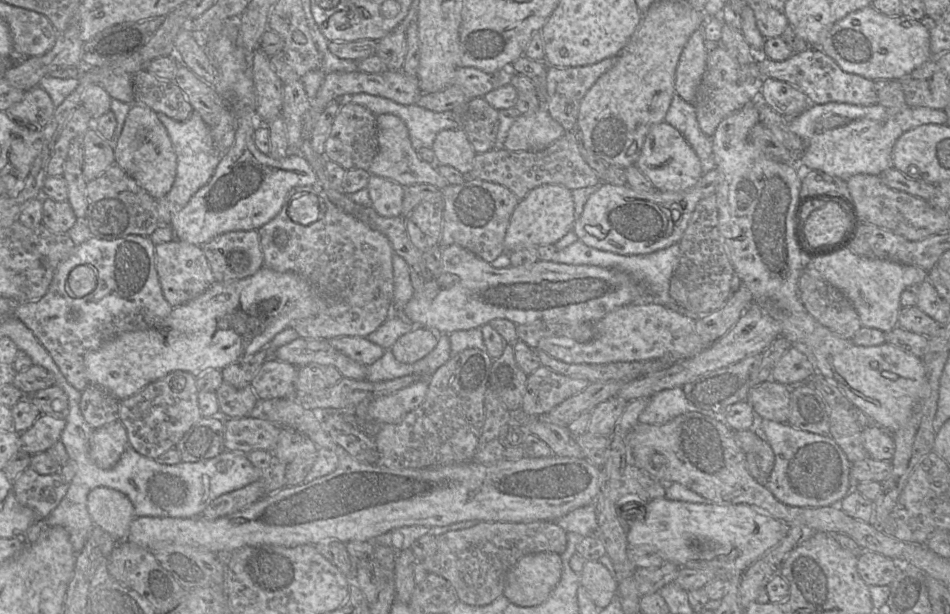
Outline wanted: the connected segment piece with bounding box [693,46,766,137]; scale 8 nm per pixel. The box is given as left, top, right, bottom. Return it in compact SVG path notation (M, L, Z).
M723 46L710 51L706 69L693 103L701 131L706 136L713 137L722 120L742 109L746 104L760 98L765 79L766 77L760 72L757 62L740 64Z

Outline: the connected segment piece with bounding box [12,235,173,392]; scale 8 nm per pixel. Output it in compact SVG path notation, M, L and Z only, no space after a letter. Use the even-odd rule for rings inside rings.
M141 235L116 240L94 236L59 263L43 298L14 304L13 316L34 332L67 382L78 391L90 386L84 364L88 353L122 333L158 328L171 313L173 307L164 297L157 270L156 246L150 237ZM80 265L95 268L97 286L87 296L76 298L71 296L68 277Z

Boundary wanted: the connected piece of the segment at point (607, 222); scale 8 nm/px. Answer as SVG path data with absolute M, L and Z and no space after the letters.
M717 169L704 173L690 188L679 192L637 191L628 185L603 182L587 200L573 231L585 245L619 255L650 254L682 239L697 203L715 194L721 181Z

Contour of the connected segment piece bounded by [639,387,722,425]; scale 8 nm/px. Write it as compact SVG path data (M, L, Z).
M675 387L651 396L647 407L639 415L639 423L662 425L686 412L699 412L712 418L722 418L712 411L696 407L685 397L682 387Z

